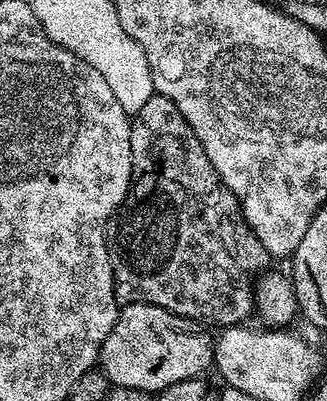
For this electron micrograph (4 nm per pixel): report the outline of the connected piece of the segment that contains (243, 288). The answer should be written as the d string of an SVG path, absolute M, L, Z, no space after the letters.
M154 95L149 102L142 106L132 118L130 131L130 151L132 152L132 182L128 194L124 196L124 203L116 211L107 230L108 258L112 261L112 284L116 287L117 306L123 307L134 303L146 303L154 307L162 307L174 315L182 315L191 321L198 321L205 327L227 327L230 325L244 325L248 316L254 313L254 282L269 268L270 258L266 247L254 235L254 231L244 222L244 212L235 195L225 187L218 171L210 163L202 143L198 143L198 135L186 123L184 116L170 103L170 99Z

